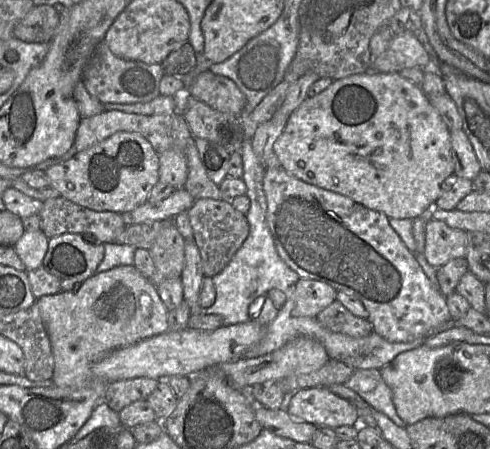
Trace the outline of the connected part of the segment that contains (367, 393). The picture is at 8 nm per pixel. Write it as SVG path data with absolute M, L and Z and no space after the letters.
M356 369L344 385L357 393L369 406L384 413L396 425L406 428L397 415L391 390L378 369Z

